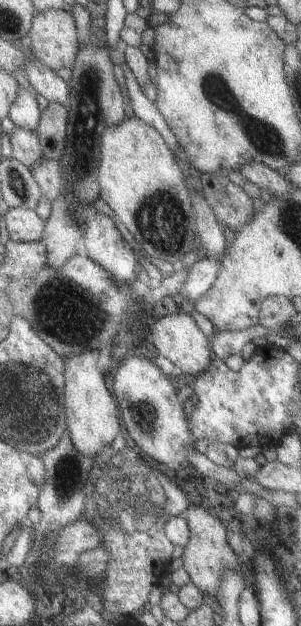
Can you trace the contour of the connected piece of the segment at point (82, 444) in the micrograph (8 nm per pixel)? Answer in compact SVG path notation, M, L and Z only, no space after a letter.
M91 351L66 358L68 434L73 438L79 453L96 458L99 458L99 453L107 449L123 431L122 409L119 409L118 399L109 391L112 382L99 365L99 355L101 351Z

